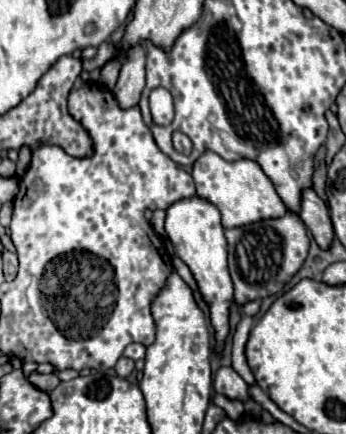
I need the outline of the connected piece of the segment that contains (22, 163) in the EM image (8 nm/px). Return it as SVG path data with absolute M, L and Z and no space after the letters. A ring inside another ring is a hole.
M25 145L25 147L19 149L19 159L17 159L17 175L19 175L19 177L25 175L25 171L27 171L27 167L29 167L29 161L31 161L31 151L29 151L29 147Z

